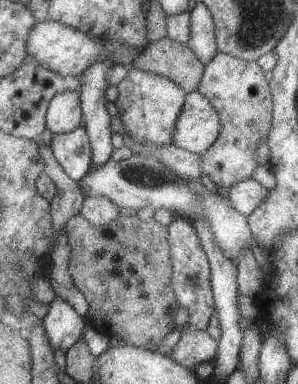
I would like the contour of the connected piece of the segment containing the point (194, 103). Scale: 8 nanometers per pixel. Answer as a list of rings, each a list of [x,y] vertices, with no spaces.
[[[196,89],[185,94],[181,112],[175,119],[171,143],[200,155],[214,143],[219,132],[219,117],[208,100]]]

